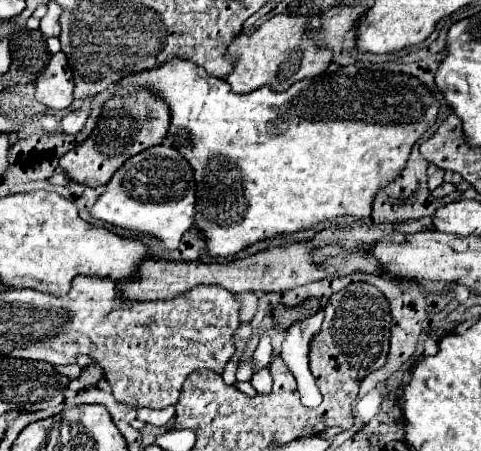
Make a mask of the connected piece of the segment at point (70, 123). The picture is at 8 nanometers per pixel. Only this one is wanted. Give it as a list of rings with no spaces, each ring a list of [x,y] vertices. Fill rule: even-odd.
[[[82,110],[68,112],[68,114],[60,120],[62,132],[64,132],[64,134],[78,134],[78,130],[82,130],[82,126],[86,124],[86,118],[88,118],[88,112],[82,112]]]

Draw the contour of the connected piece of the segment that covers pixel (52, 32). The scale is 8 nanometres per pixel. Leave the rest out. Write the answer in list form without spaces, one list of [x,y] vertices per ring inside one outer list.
[[[48,4],[48,14],[46,14],[46,16],[42,18],[42,22],[40,22],[40,32],[42,32],[46,38],[60,34],[58,18],[60,18],[60,8],[58,8],[56,4]]]

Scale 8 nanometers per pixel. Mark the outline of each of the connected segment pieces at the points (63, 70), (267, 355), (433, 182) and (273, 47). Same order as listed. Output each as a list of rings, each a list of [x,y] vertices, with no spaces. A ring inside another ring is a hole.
[[[64,52],[52,56],[48,68],[36,80],[36,100],[52,110],[66,110],[72,104],[74,78]]]
[[[262,334],[260,336],[258,348],[256,348],[256,352],[254,352],[252,358],[254,358],[252,372],[258,372],[258,370],[270,366],[270,360],[272,360],[272,344],[270,344],[270,336],[268,334]]]
[[[428,166],[428,188],[430,190],[436,190],[440,184],[442,184],[442,178],[444,178],[444,170],[440,170],[438,166]]]
[[[278,14],[266,20],[254,34],[240,34],[230,44],[230,54],[236,56],[234,72],[226,78],[236,94],[248,94],[258,90],[260,86],[270,86],[272,90],[284,92],[292,84],[320,76],[332,62],[334,52],[328,46],[318,46],[314,40],[316,30],[322,28],[322,18],[318,14],[294,16],[294,14]],[[288,58],[290,58],[290,74],[288,74]]]

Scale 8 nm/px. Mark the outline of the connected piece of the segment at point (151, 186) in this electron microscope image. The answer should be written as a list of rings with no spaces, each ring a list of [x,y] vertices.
[[[160,144],[126,160],[124,166],[114,172],[112,180],[106,184],[106,192],[92,206],[90,214],[134,232],[154,234],[170,252],[180,244],[182,234],[192,228],[196,216],[194,206],[196,180],[192,166],[178,150]]]

